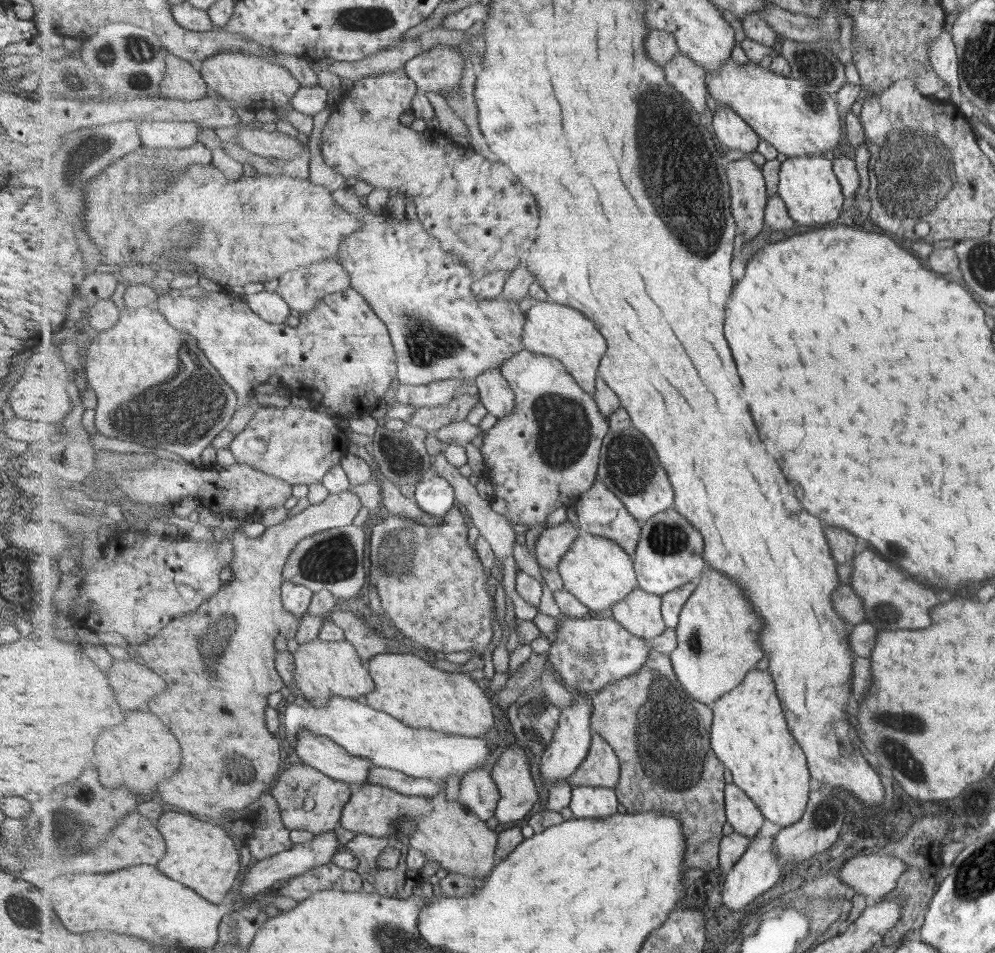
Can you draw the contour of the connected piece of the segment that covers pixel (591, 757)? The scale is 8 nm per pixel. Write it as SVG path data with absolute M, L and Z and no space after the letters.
M597 732L593 738L591 752L567 781L572 787L594 786L613 789L619 785L619 779L620 760L612 745Z

